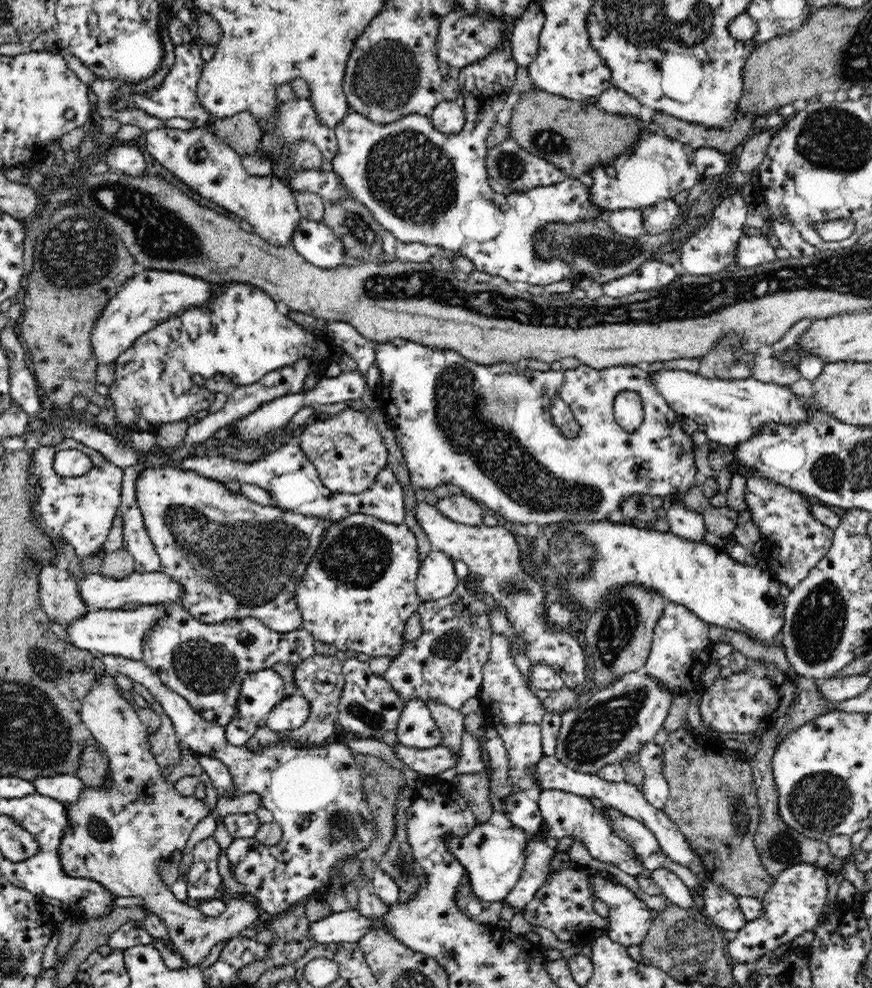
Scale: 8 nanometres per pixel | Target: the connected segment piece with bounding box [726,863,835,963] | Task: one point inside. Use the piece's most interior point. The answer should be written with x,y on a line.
793,905

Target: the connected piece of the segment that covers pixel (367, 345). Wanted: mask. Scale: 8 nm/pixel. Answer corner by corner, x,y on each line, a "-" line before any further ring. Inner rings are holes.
330,321
327,326
328,336
336,345
343,348
346,355
358,364
358,372
366,377
368,370
375,364
375,342
364,338
351,324

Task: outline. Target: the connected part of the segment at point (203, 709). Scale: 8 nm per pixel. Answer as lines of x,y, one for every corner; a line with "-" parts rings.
160,602
159,604
166,609
166,614
160,618
158,624
154,624
146,632
144,644
142,644
144,645
142,660
168,688
185,698
202,718
213,724
226,726
232,722
237,713
237,698
241,684
248,674
272,668
276,662
290,664
291,668
294,668
295,664
310,658
315,653
315,639
304,628
280,634
254,617
206,624
192,617
180,603

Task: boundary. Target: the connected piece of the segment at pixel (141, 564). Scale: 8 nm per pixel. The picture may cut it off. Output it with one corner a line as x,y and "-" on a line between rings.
142,460
124,469
119,507
123,522
123,549
133,556
135,572
140,574
162,570
160,557
148,536
142,512
136,505
135,482
148,467

